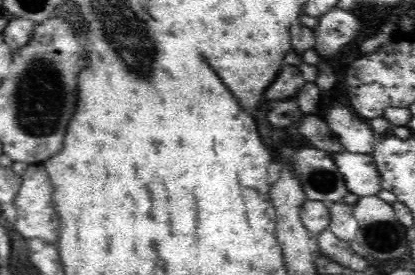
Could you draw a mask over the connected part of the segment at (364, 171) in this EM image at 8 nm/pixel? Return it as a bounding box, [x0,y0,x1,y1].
[333,152,382,197]

